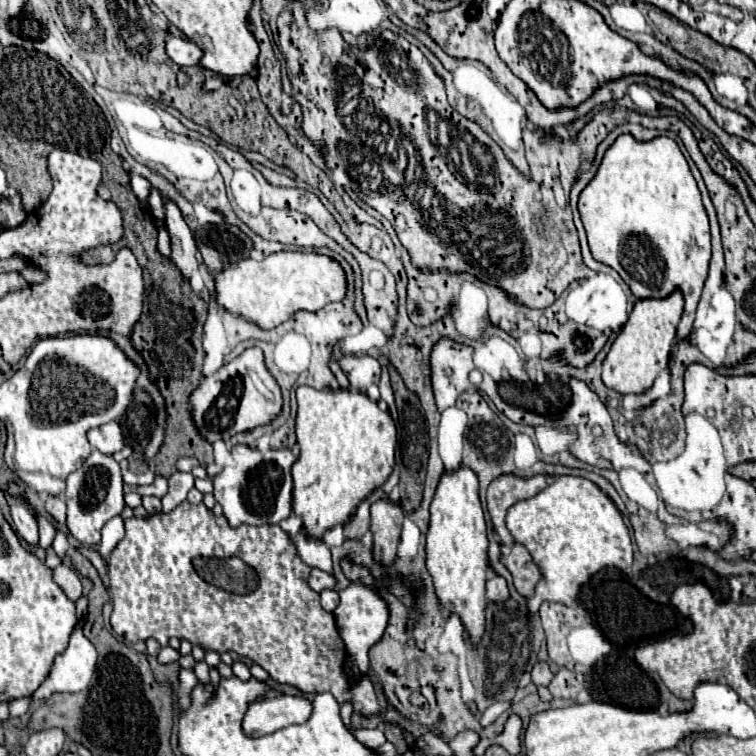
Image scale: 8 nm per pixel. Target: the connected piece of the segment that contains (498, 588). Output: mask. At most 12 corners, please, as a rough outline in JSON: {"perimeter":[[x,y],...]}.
{"perimeter":[[495,574],[487,580],[487,600],[507,600],[505,578]]}

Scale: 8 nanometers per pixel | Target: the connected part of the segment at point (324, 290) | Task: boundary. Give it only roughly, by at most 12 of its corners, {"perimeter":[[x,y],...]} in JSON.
{"perimeter":[[277,252],[215,274],[215,300],[261,328],[343,300],[343,266]]}

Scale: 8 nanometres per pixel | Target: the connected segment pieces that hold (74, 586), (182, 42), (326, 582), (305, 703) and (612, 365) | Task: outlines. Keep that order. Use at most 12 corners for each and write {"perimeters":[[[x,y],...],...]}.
{"perimeters":[[[59,564],[53,580],[77,600],[81,596],[79,574]],[[171,36],[165,50],[179,66],[197,66],[201,48]],[[313,568],[309,586],[313,590],[335,588],[335,578]],[[275,696],[249,706],[243,730],[265,736],[303,724],[307,696]],[[681,290],[637,300],[603,362],[619,394],[667,370]]]}

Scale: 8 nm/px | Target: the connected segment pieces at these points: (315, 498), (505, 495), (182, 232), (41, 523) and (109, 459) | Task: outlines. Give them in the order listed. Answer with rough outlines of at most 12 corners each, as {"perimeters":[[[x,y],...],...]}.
{"perimeters":[[[297,388],[293,512],[321,538],[393,470],[363,392]],[[505,474],[487,488],[487,510],[505,548],[515,544],[507,510],[535,496],[547,474]],[[165,202],[171,258],[185,278],[197,270],[197,246],[179,206]],[[37,516],[39,544],[49,548],[55,526],[47,516]],[[93,450],[67,478],[67,528],[95,546],[125,508],[113,456]]]}

